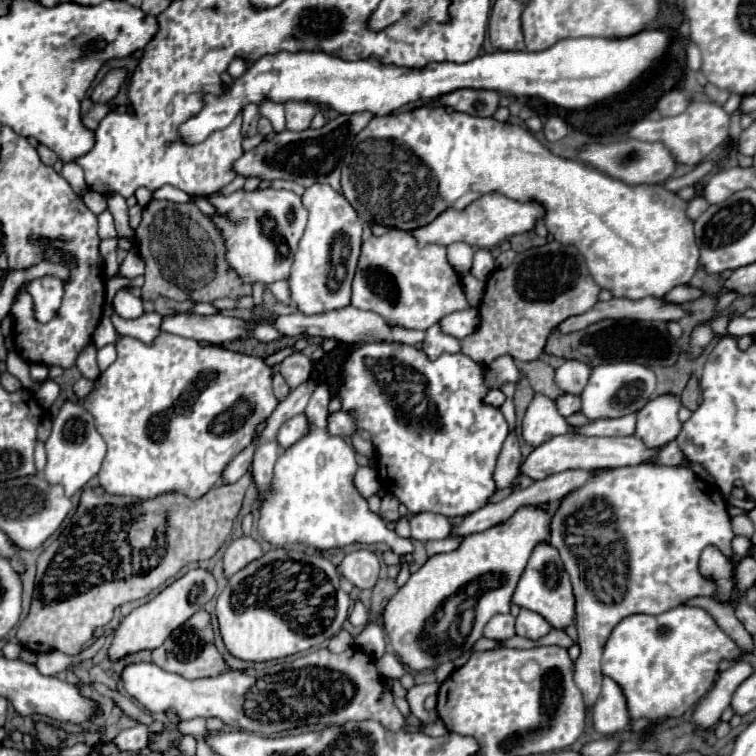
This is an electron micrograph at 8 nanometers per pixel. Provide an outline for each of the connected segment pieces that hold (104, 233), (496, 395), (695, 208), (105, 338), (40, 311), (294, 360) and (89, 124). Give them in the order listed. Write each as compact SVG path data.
M102 211L102 213L98 215L98 235L100 235L100 239L106 239L106 237L116 237L114 219L112 219L110 211Z
M490 389L490 391L486 393L486 397L484 397L484 403L486 403L486 405L498 407L498 409L504 405L504 401L506 401L506 395L504 395L500 389Z
M698 195L698 197L694 197L694 199L688 203L688 217L690 217L692 221L696 221L708 207L710 207L710 203L708 203L702 195Z
M103 316L97 327L97 335L93 335L95 347L100 349L108 344L115 344L117 339L117 332L110 317Z
M44 275L38 279L26 281L24 291L28 291L32 295L34 317L40 323L46 323L60 309L60 301L64 297L64 281L60 281L58 277L52 277L52 275Z
M294 353L294 355L286 357L280 363L280 373L286 379L288 387L294 389L294 387L298 387L300 383L304 383L310 377L312 361L304 353Z
M90 99L82 101L82 123L86 129L96 129L96 125L100 123L100 119L110 111L110 105L102 105L102 103L92 103Z

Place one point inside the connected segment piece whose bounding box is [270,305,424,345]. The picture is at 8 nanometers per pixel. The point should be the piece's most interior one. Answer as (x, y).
(350, 325)

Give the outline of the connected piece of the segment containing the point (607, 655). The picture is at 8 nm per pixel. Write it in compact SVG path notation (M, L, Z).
M680 605L660 615L638 613L622 619L606 641L602 655L602 673L620 685L632 721L678 719L712 689L714 679L718 675L718 663L722 659L738 659L738 657L740 657L740 647L716 625L710 613L706 613L700 607Z

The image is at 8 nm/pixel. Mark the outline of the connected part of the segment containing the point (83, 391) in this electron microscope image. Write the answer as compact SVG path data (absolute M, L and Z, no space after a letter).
M82 377L73 386L73 392L78 399L83 399L88 393L93 390L93 382Z

